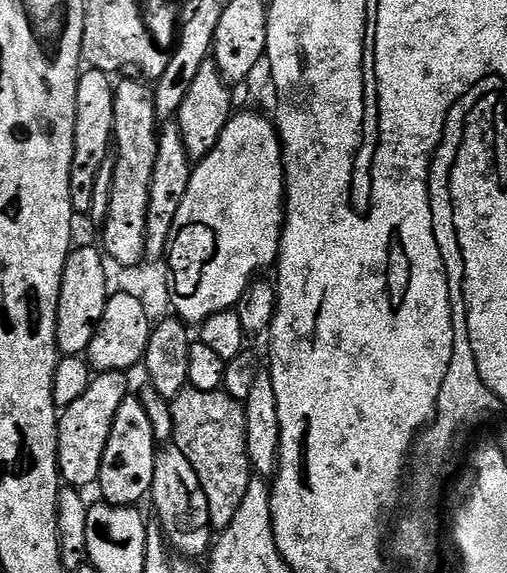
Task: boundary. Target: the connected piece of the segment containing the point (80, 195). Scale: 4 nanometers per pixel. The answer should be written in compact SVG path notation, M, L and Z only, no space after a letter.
M88 69L81 74L74 117L74 165L70 165L70 201L77 216L87 216L94 205L94 181L102 161L110 158L114 147L114 97L116 88L109 72Z

